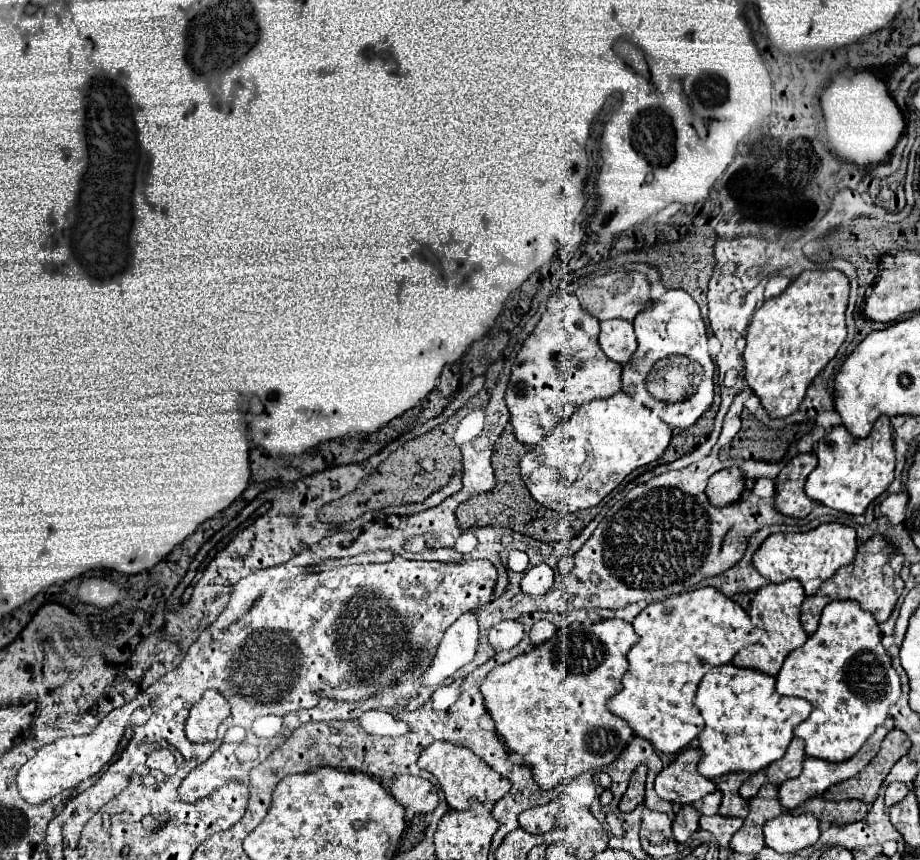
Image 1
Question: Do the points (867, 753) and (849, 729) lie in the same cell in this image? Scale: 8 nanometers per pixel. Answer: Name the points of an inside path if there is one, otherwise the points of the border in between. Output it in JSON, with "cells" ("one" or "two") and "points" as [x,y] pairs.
{"cells":"two","points":[[807,757],[811,756],[835,763],[849,761],[873,737],[874,732],[881,725],[885,725]]}

